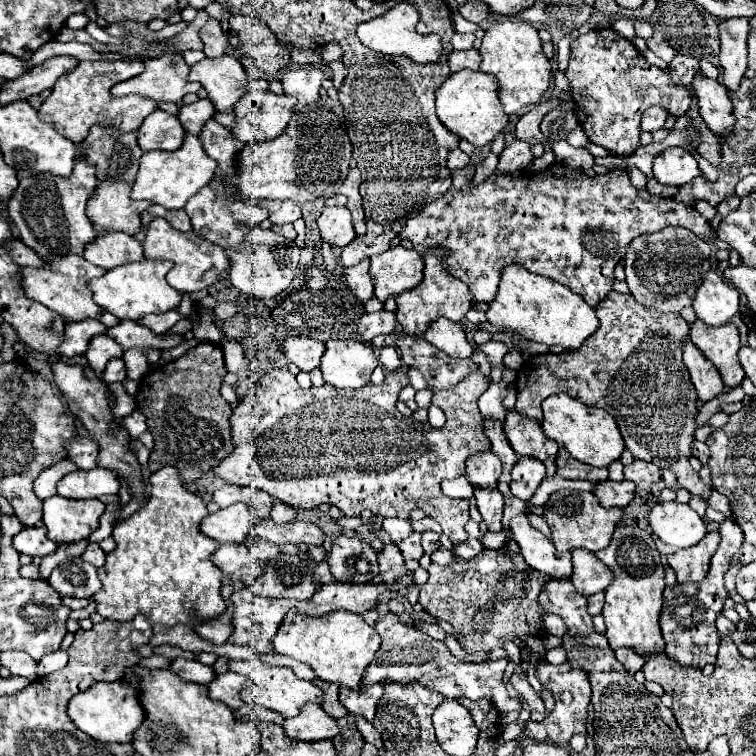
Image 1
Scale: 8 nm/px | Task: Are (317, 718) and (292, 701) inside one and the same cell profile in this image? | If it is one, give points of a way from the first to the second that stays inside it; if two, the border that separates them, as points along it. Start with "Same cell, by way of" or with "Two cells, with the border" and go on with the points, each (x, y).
Two cells, with the border (286, 719), (290, 717), (294, 718), (295, 716), (297, 716), (297, 714), (301, 711), (301, 708), (305, 704), (308, 704), (309, 702), (321, 704)

